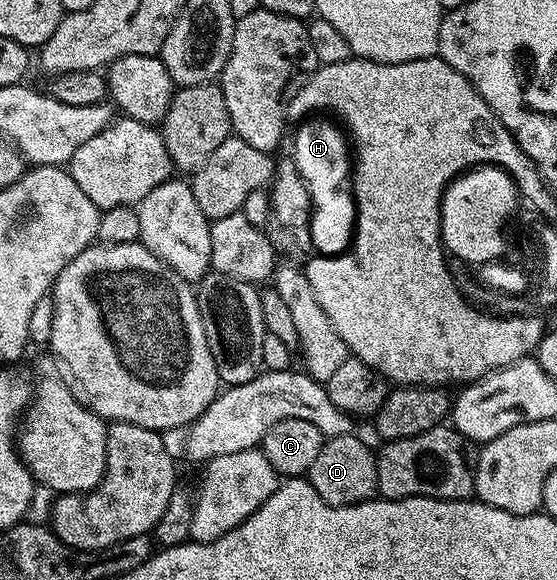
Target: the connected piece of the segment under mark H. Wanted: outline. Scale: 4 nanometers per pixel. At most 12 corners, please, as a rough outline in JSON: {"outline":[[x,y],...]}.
{"outline":[[311,115],[292,160],[310,192],[315,254],[356,232],[351,142]]}

